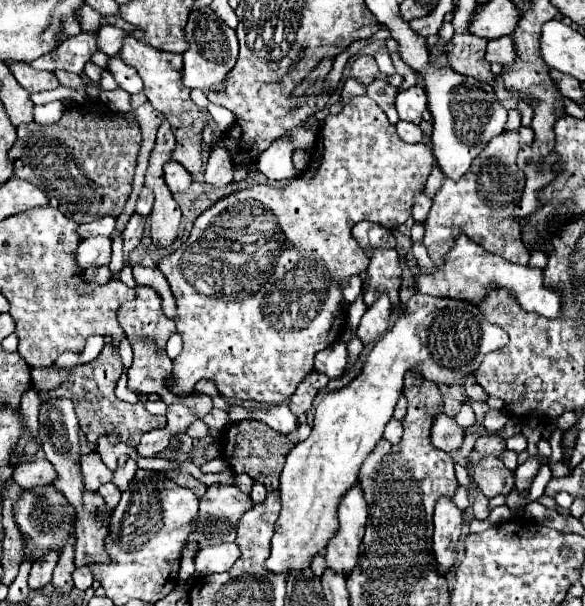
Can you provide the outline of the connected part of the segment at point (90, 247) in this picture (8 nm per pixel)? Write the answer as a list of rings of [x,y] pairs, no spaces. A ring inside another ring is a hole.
[[[87,237],[75,249],[75,261],[85,271],[87,267],[95,265],[109,265],[111,261],[111,239],[109,237]]]

